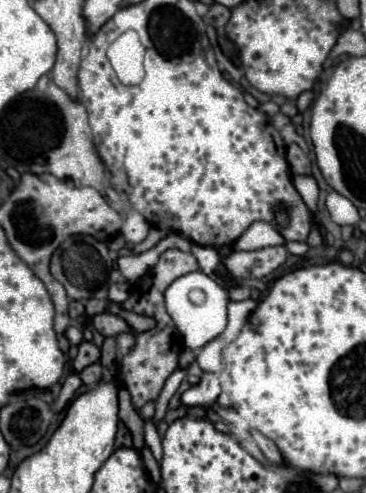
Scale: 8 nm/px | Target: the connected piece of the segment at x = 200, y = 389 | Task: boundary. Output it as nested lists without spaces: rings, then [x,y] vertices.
[[[202,372],[200,382],[192,388],[188,388],[182,394],[182,402],[186,406],[208,406],[212,402],[216,402],[220,394],[220,382],[218,382],[218,374],[214,372]]]

